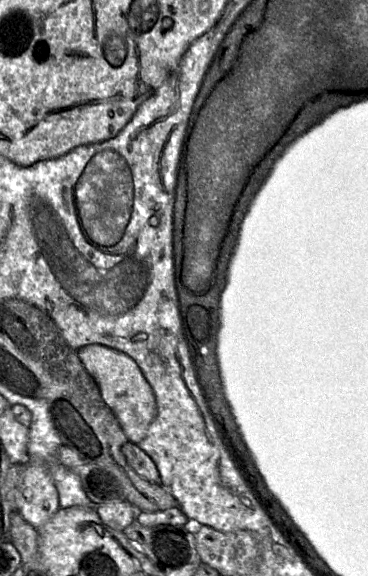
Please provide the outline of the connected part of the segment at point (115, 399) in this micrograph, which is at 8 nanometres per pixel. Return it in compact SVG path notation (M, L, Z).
M102 344L83 346L77 350L77 355L98 385L101 397L116 416L128 441L138 444L157 413L154 392L138 365L123 352Z

